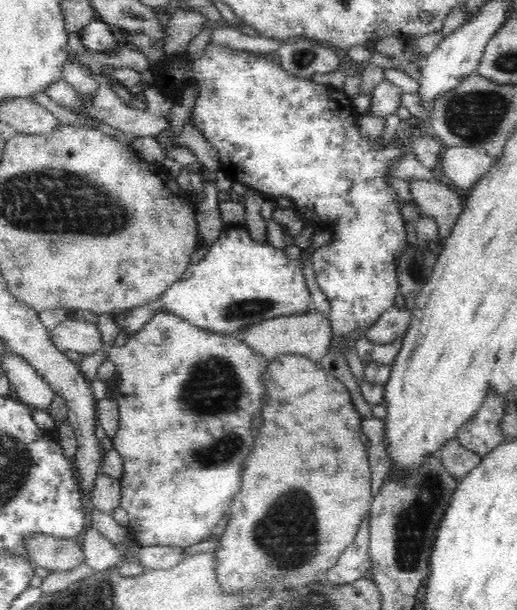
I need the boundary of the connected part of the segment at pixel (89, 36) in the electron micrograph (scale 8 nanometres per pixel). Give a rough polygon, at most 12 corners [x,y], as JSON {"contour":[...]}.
{"contour":[[95,17],[79,29],[82,45],[100,55],[122,46],[107,23]]}

